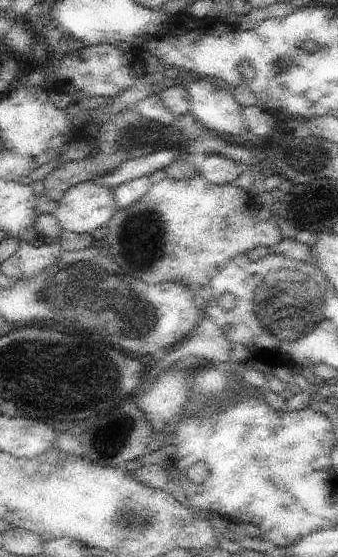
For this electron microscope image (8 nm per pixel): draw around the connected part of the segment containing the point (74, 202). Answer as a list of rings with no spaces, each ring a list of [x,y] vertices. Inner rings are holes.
[[[86,181],[74,186],[58,202],[53,216],[62,230],[93,233],[104,228],[116,215],[114,194],[108,186]]]

